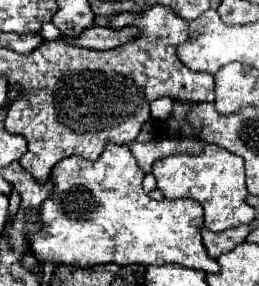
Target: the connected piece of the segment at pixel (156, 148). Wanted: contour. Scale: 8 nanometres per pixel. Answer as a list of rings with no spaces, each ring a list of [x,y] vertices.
[[[154,139],[154,141],[148,141],[148,143],[134,141],[130,145],[130,151],[136,157],[138,165],[146,173],[150,173],[150,167],[154,165],[156,159],[160,159],[160,155],[166,157],[166,155],[170,155],[174,151],[200,151],[202,145],[204,145],[202,141],[188,141],[188,139],[180,141],[180,143],[176,143],[172,139]]]

